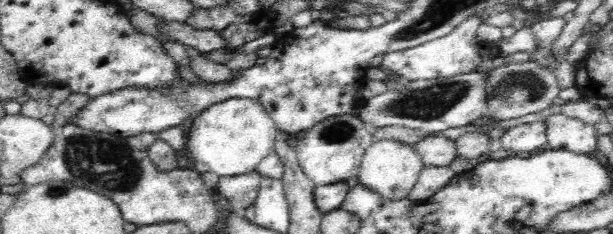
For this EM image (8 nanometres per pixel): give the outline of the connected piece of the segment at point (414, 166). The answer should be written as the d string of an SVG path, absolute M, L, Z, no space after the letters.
M374 140L365 150L356 176L359 184L371 193L377 193L388 201L402 201L409 197L410 192L418 183L421 170L425 167L421 156L416 154L413 145L403 142Z

